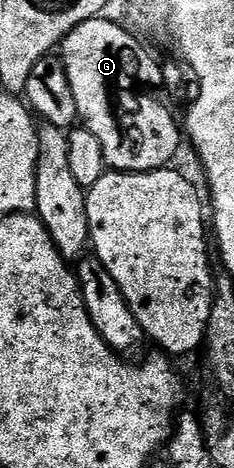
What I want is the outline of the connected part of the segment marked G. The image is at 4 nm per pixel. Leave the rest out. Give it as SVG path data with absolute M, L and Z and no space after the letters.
M93 18L85 20L75 27L65 36L64 40L59 46L59 56L64 63L64 69L67 71L68 82L71 83L71 91L75 96L75 103L77 107L77 115L80 124L84 128L91 131L91 135L95 135L95 139L99 139L99 143L103 145L103 155L105 156L106 166L110 170L119 173L150 173L156 169L166 168L170 164L169 161L177 153L177 148L180 147L181 141L183 145L183 133L177 125L173 122L173 113L165 106L165 92L164 92L164 79L163 71L160 62L156 62L148 53L148 51L139 43L138 39L120 23L109 22L103 18Z

